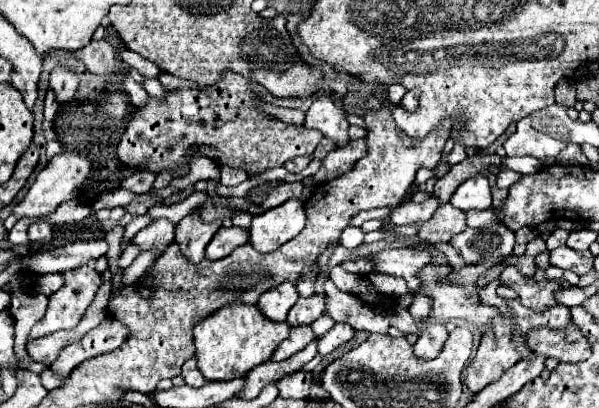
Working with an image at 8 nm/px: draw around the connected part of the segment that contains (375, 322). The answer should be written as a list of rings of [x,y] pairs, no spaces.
[[[329,281],[325,285],[325,293],[329,303],[325,303],[323,313],[333,317],[337,323],[349,323],[357,331],[367,331],[377,335],[389,333],[389,327],[391,327],[389,315],[379,307],[373,309],[373,305],[367,305],[357,297],[353,299],[349,293],[339,291],[335,283],[329,283]]]

